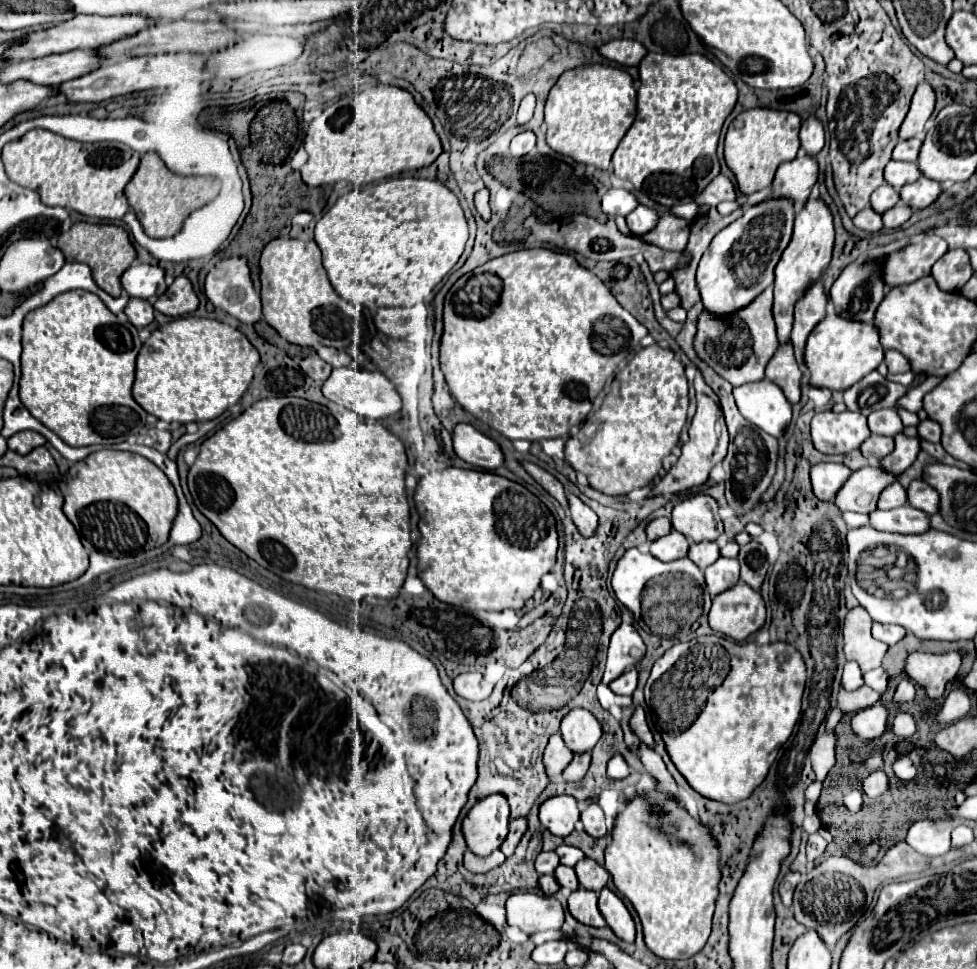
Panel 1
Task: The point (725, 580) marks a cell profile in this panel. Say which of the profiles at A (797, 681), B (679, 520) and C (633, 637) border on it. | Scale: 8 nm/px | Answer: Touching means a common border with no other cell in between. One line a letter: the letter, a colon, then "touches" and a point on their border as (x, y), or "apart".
A: apart
B: apart
C: apart

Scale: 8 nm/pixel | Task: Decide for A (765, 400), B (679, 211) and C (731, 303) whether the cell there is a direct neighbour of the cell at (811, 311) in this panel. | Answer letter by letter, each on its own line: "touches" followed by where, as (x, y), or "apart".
A: apart
B: apart
C: apart

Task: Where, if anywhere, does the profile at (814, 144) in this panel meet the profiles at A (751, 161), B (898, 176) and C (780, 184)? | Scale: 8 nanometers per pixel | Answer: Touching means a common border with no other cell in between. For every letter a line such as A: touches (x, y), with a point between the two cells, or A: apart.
A: touches (798, 137)
B: apart
C: touches (807, 154)

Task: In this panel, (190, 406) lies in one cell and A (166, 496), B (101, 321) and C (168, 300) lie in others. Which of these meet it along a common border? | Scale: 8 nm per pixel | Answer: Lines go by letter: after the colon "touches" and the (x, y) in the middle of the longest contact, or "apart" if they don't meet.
A: apart
B: touches (133, 383)
C: touches (182, 315)

